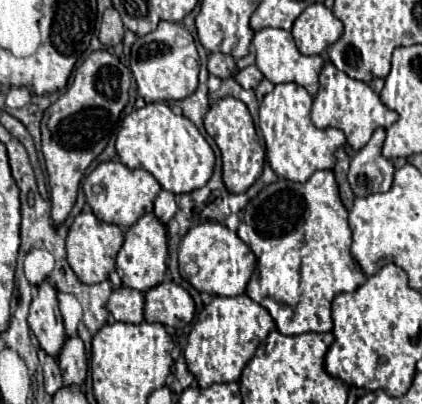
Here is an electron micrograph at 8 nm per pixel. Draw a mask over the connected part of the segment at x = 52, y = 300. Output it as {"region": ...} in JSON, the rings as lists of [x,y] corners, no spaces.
{"region":[[[47,280],[41,286],[37,286],[37,294],[31,302],[27,322],[39,342],[39,348],[47,356],[57,358],[65,344],[65,328],[57,304],[57,292]]]}

